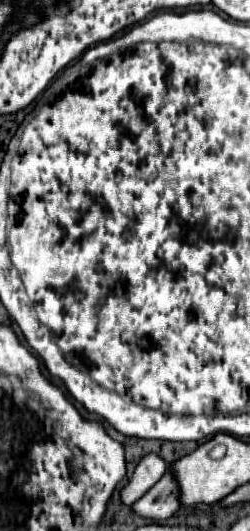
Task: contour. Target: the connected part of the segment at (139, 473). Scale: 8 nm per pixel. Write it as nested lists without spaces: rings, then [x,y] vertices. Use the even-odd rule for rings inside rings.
[[[157,454],[143,456],[133,472],[131,482],[121,490],[121,500],[129,506],[135,504],[155,482],[159,482],[159,478],[165,474],[165,470],[167,470],[167,464],[165,464],[165,460],[161,460],[161,456],[157,456]]]

